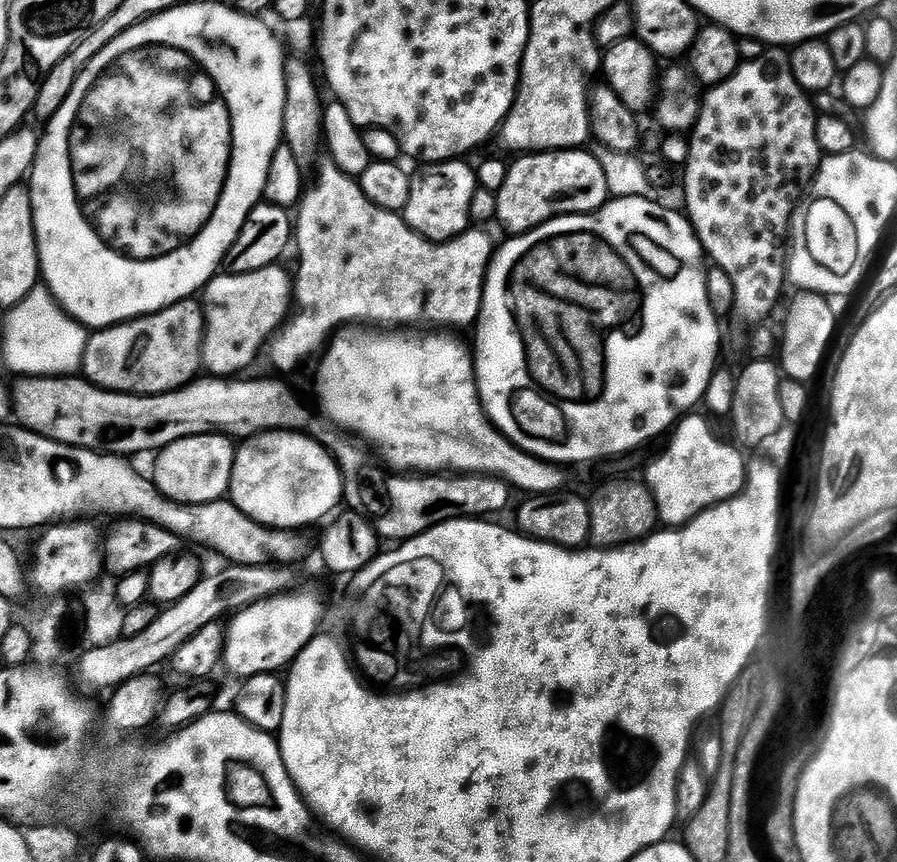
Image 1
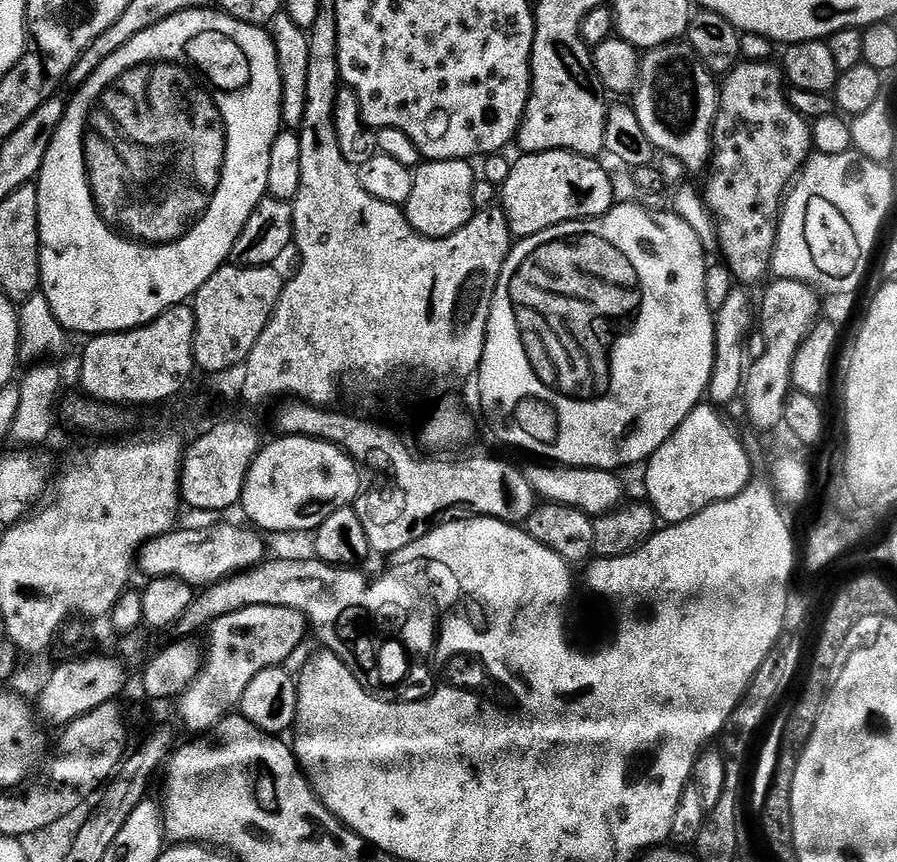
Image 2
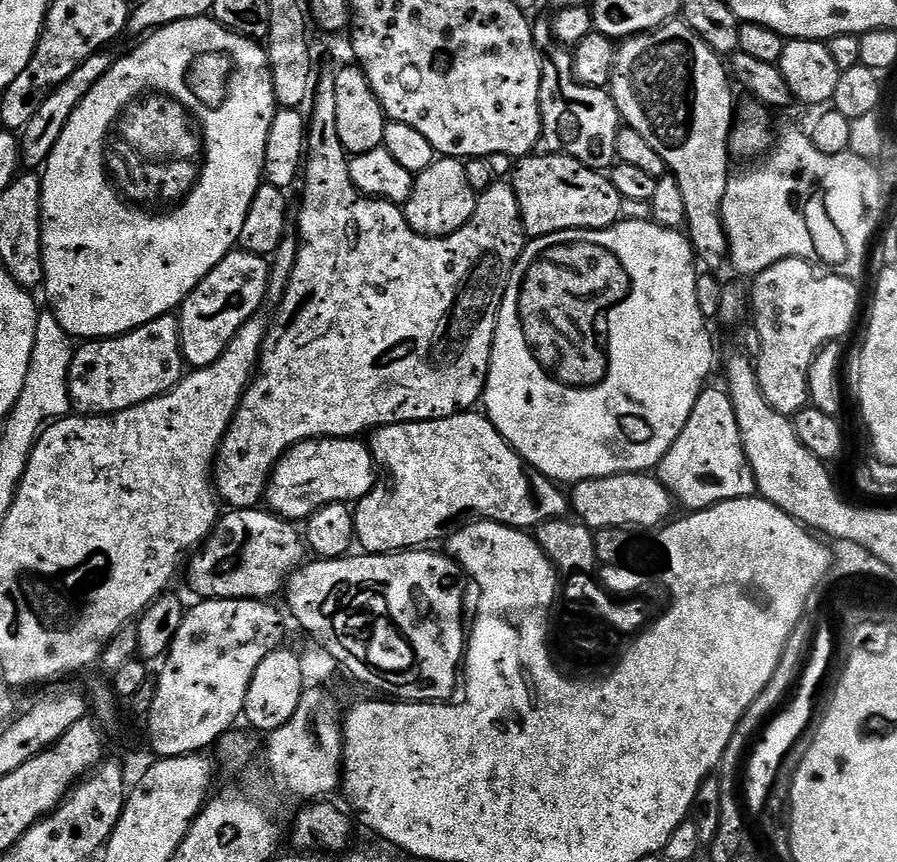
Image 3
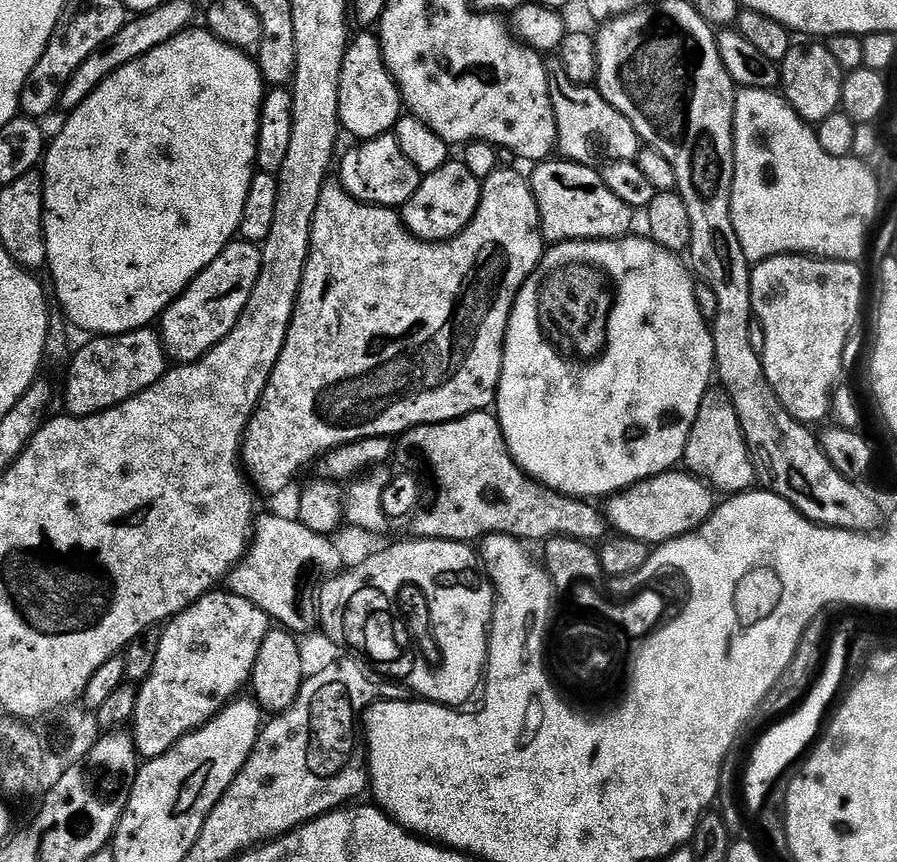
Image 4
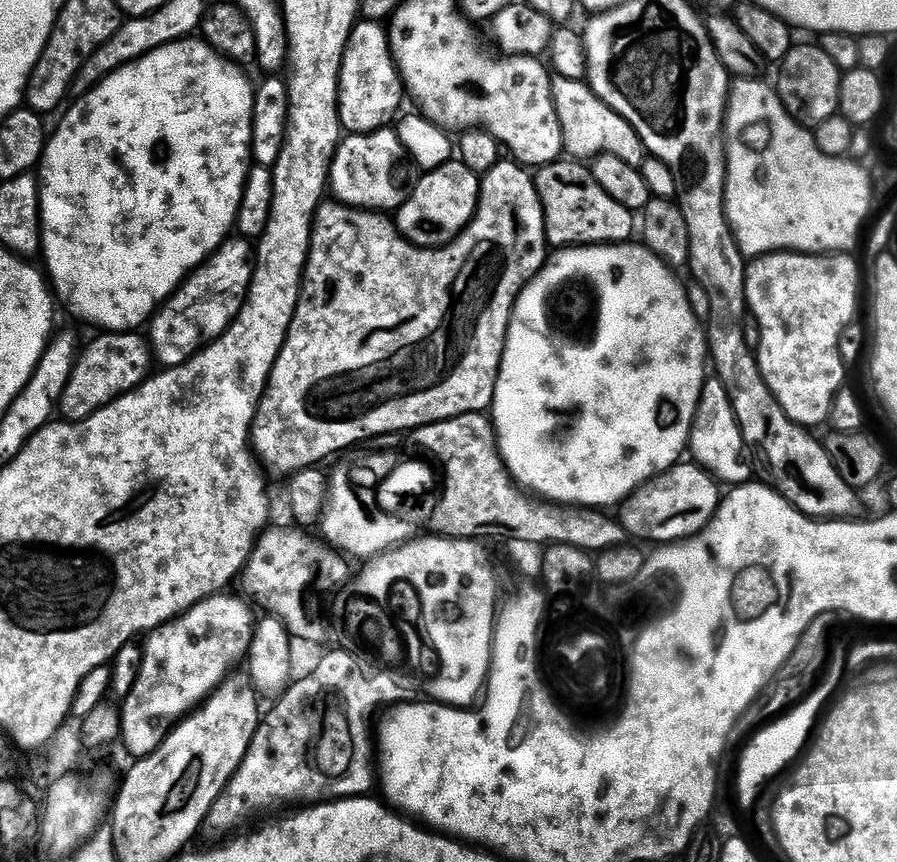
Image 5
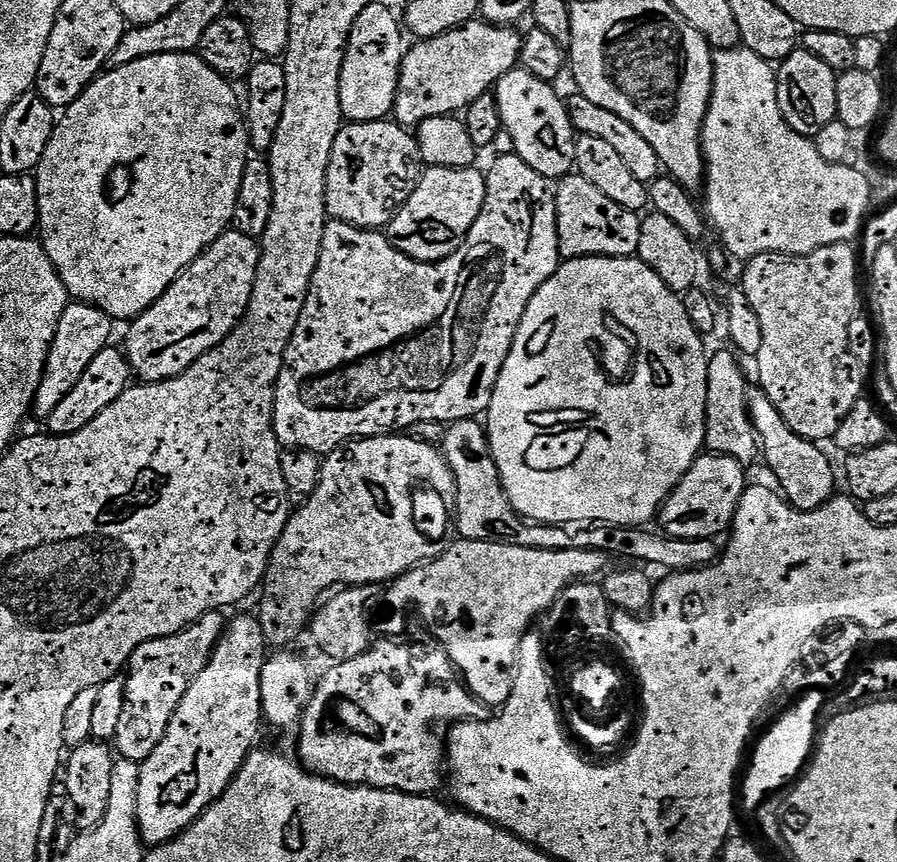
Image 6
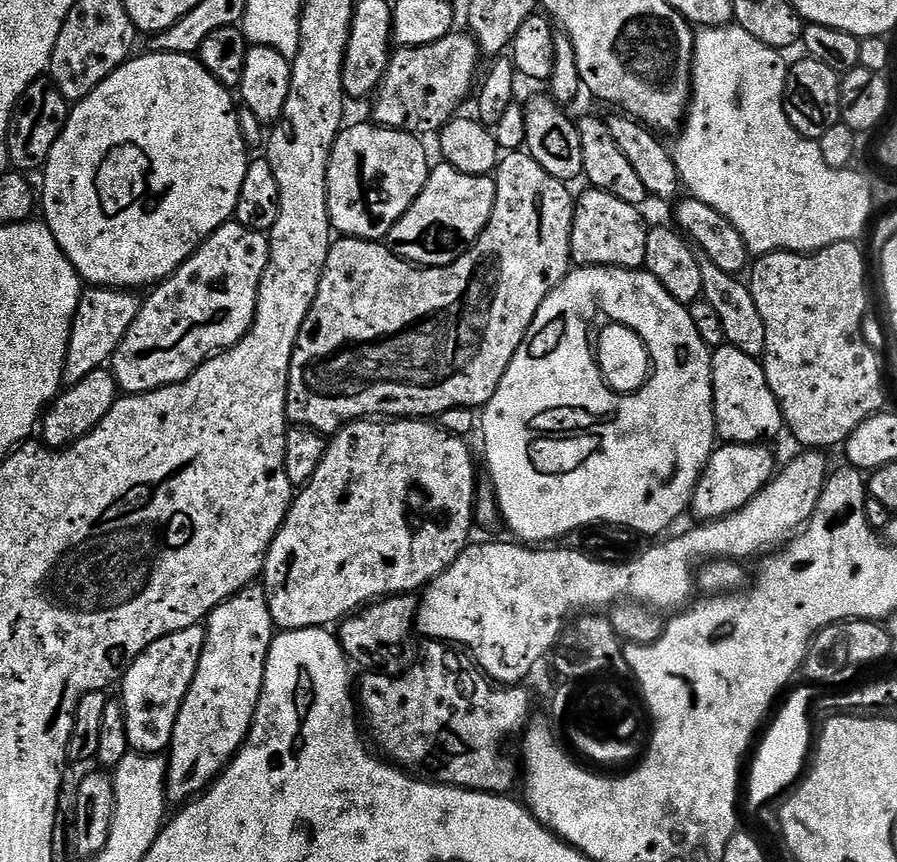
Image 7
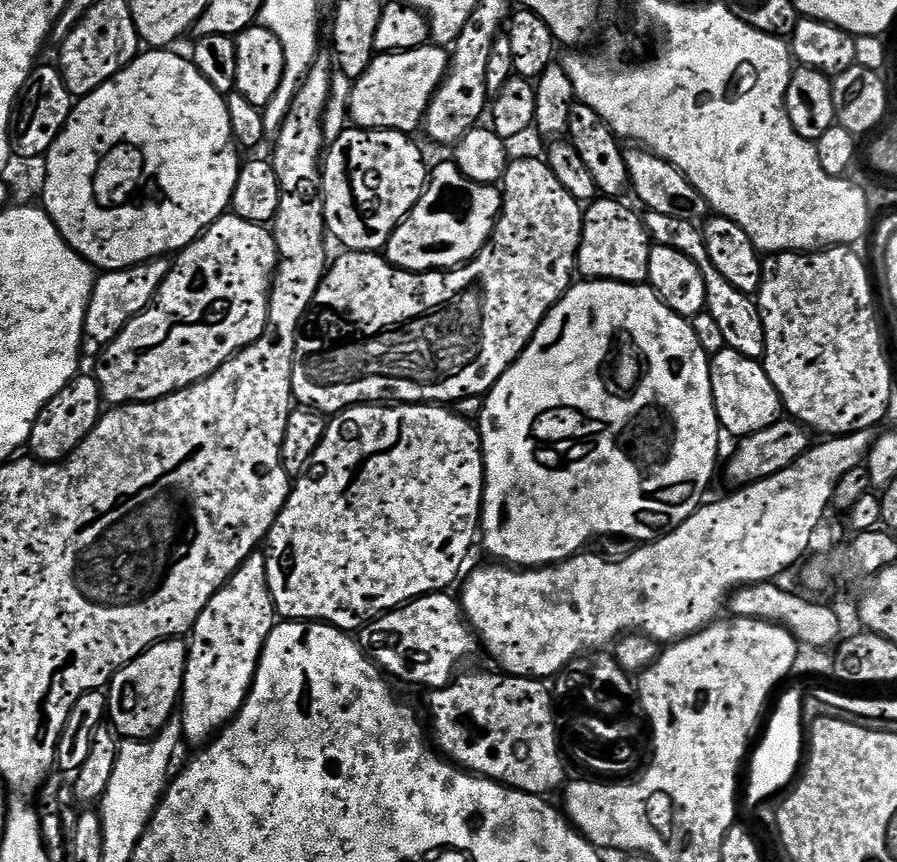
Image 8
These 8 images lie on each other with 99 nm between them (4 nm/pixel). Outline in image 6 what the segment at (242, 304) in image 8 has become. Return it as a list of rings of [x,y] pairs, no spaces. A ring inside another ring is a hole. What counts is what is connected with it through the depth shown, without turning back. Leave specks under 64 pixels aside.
[[[235,230],[224,232],[149,308],[131,321],[126,355],[141,381],[157,384],[182,374],[240,325],[260,269],[260,245]]]

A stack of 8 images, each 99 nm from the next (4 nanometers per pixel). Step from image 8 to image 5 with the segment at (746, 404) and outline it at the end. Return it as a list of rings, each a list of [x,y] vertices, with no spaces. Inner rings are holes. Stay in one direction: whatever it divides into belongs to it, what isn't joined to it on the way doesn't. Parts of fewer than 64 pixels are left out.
[[[719,378],[705,379],[700,395],[700,411],[696,414],[690,441],[691,459],[725,485],[728,483],[728,486],[739,486],[753,479],[752,468],[744,461],[744,452],[746,453],[744,435],[734,412],[728,385]]]

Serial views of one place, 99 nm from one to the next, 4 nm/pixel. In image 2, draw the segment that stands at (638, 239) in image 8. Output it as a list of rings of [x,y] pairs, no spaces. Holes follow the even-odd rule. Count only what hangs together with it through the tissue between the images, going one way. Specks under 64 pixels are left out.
[[[534,152],[519,158],[521,160],[509,170],[504,188],[502,184],[498,192],[498,204],[504,209],[513,237],[542,234],[542,230],[550,230],[550,226],[565,224],[571,220],[596,220],[607,214],[616,204],[612,189],[613,177],[599,164],[599,159],[580,156],[576,152]]]

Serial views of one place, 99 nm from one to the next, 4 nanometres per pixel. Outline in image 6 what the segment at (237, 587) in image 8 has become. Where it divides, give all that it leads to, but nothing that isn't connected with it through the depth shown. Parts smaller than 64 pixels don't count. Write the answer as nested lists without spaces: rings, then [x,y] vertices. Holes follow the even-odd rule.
[[[255,615],[240,616],[233,624],[231,621],[204,673],[182,698],[164,741],[155,748],[148,760],[140,764],[136,819],[140,823],[140,835],[145,845],[167,844],[185,832],[227,790],[250,753],[257,747],[260,720],[265,719],[262,698],[262,670],[266,659],[264,648],[264,631]]]

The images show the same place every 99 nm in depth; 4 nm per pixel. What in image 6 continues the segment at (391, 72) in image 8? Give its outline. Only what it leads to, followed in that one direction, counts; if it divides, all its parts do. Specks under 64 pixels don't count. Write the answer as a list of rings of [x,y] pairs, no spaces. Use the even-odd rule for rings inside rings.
[[[477,18],[460,28],[452,28],[441,36],[413,43],[409,47],[400,71],[394,109],[395,123],[412,130],[426,118],[463,113],[479,96],[495,89],[500,79],[521,63],[522,36],[519,36],[516,30],[512,26],[490,24],[483,18]]]

